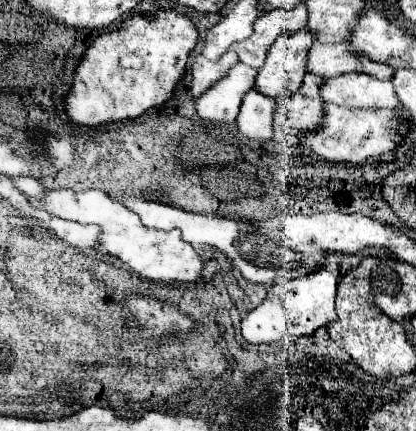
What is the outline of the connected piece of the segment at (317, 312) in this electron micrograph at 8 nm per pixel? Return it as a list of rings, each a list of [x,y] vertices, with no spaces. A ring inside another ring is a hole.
[[[327,254],[325,262],[311,274],[277,284],[269,290],[263,304],[251,310],[241,322],[241,334],[247,342],[253,344],[267,344],[277,340],[293,340],[299,336],[311,336],[317,328],[327,326],[329,322],[337,320],[335,314],[335,290],[339,278],[339,260],[335,254]],[[291,304],[291,306],[285,306]]]

